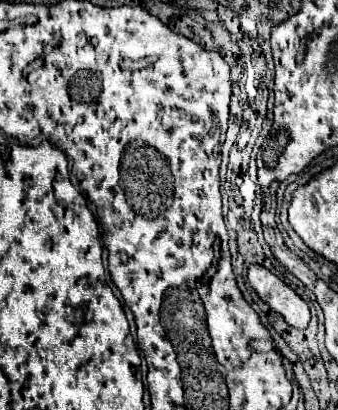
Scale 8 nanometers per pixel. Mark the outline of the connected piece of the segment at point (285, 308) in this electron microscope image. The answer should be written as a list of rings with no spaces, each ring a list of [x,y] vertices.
[[[251,264],[247,272],[247,280],[253,286],[253,290],[259,294],[259,298],[277,314],[285,318],[287,324],[293,328],[307,328],[309,324],[309,306],[305,300],[291,290],[279,276],[275,276],[271,270],[267,270],[261,264]]]

